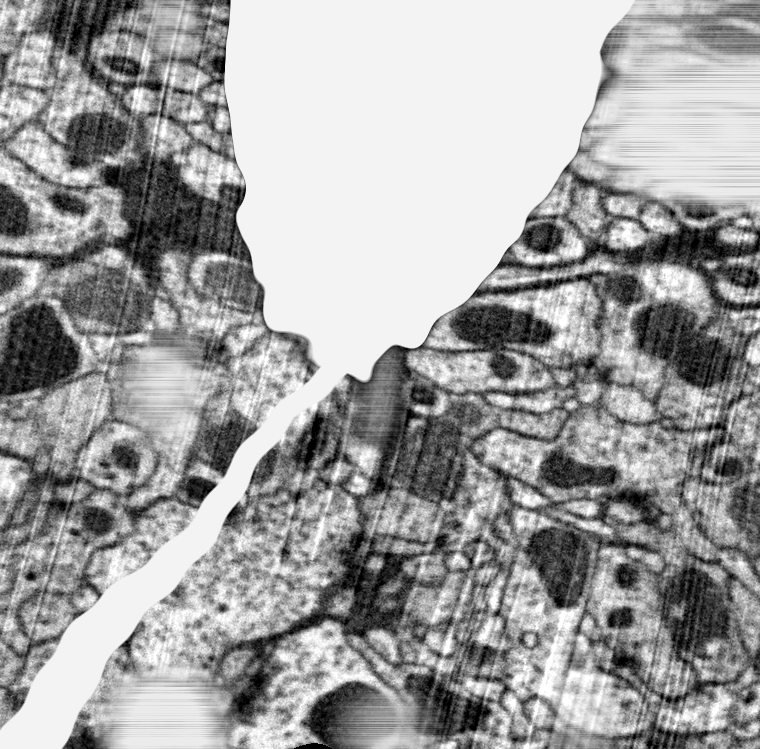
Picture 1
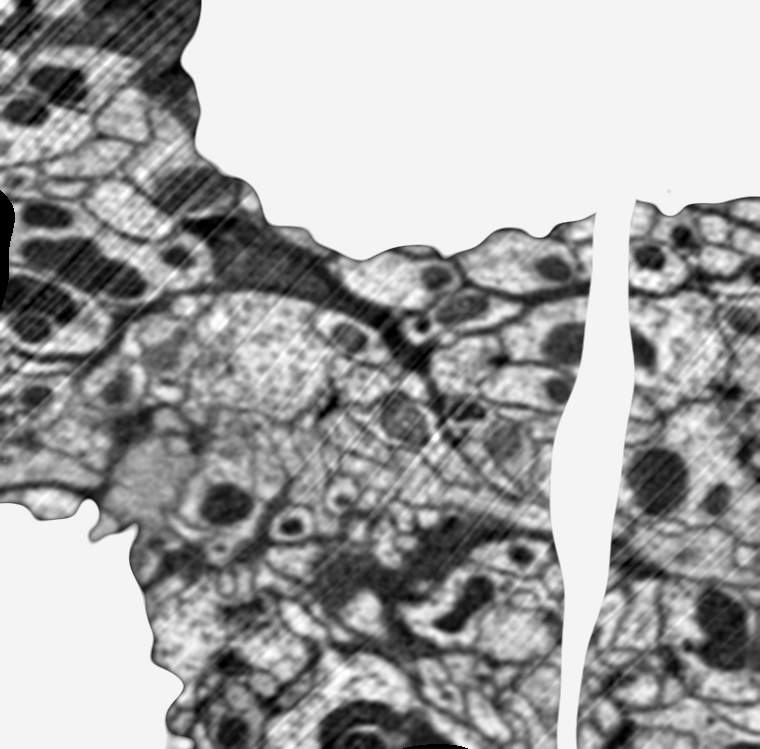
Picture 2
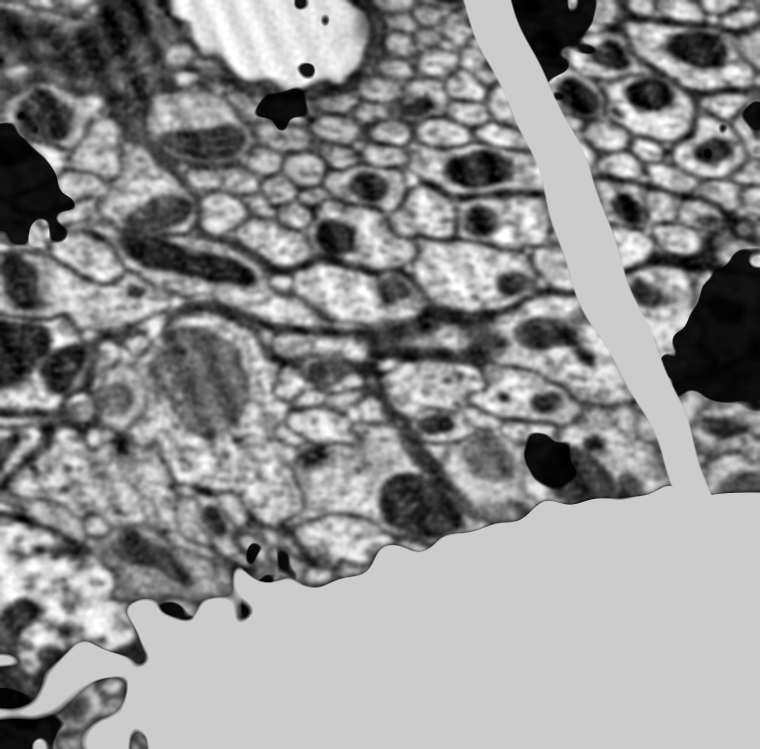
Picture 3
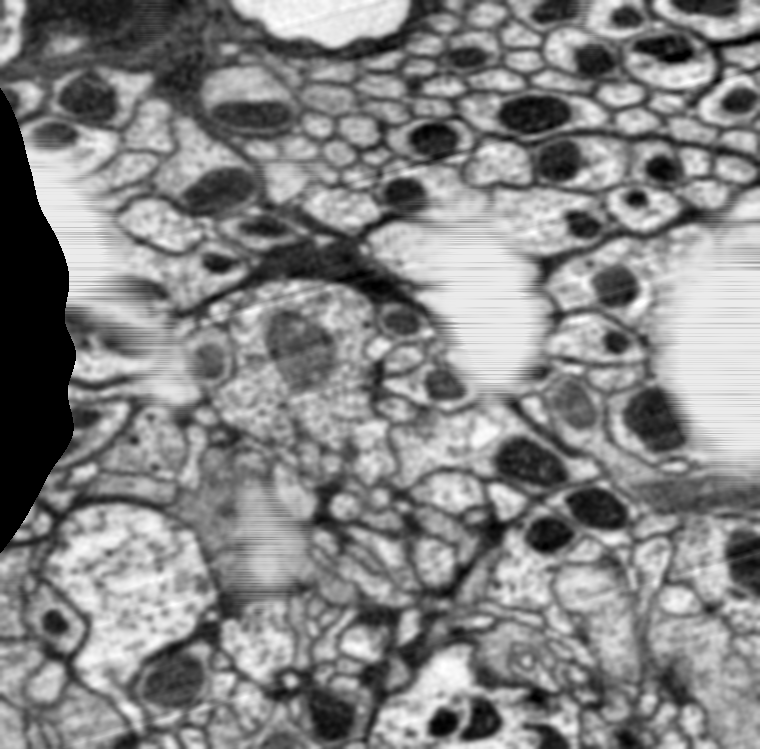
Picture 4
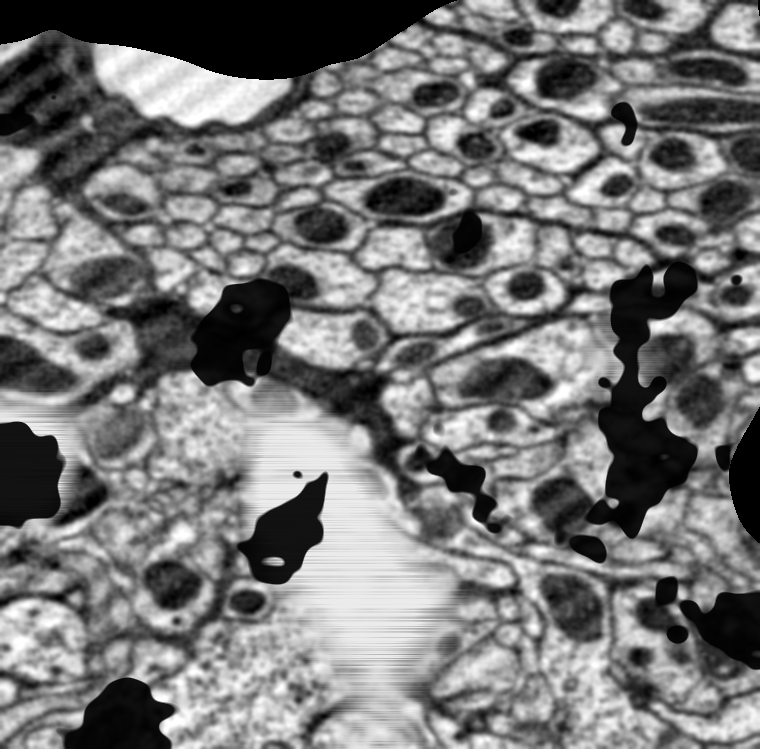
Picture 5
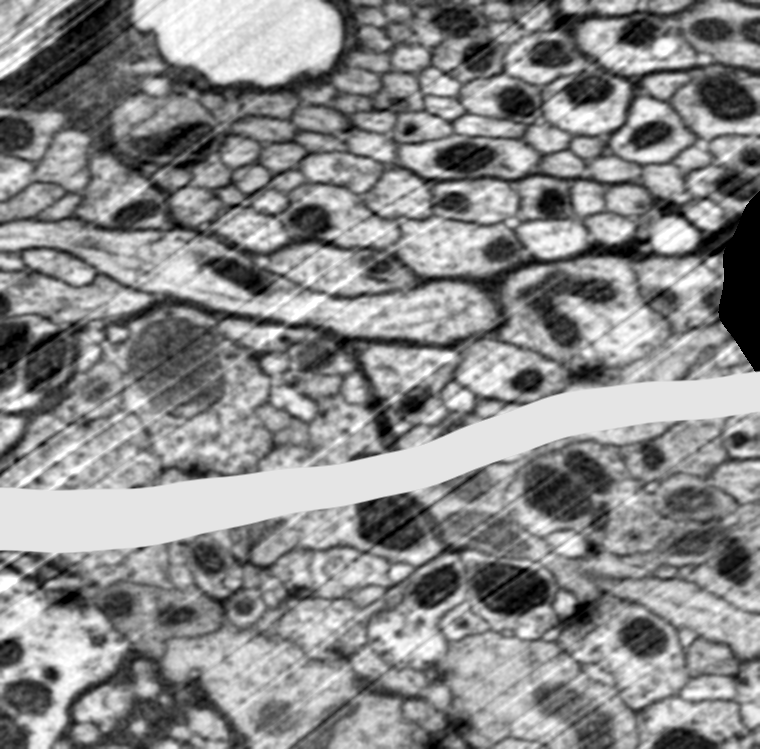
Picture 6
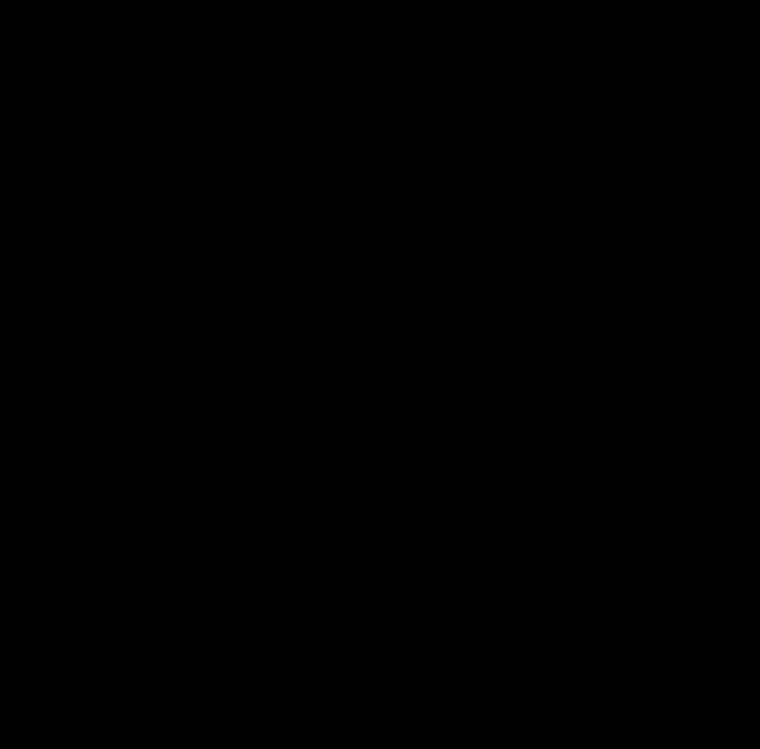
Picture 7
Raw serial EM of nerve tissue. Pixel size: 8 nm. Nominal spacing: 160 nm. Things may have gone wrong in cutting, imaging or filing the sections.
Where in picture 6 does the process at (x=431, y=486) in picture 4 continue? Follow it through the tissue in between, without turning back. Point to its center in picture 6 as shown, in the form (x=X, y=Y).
(x=333, y=574)

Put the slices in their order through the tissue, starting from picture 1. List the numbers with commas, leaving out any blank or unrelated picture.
1, 5, 2, 4, 3, 6

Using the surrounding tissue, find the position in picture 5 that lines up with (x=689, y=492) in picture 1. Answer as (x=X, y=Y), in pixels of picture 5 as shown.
(x=701, y=516)

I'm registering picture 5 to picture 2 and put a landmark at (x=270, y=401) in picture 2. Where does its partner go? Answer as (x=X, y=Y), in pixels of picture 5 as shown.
(x=214, y=480)

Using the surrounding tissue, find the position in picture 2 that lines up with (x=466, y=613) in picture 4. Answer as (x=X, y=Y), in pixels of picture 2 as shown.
(x=393, y=645)

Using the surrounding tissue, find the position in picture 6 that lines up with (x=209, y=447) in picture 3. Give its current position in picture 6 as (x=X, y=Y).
(x=187, y=428)

